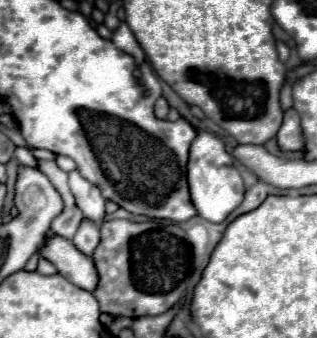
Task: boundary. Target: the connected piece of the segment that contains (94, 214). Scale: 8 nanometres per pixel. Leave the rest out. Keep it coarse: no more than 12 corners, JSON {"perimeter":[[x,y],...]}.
{"perimeter":[[79,171],[69,187],[83,215],[101,225],[105,199]]}

